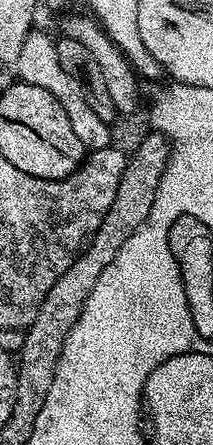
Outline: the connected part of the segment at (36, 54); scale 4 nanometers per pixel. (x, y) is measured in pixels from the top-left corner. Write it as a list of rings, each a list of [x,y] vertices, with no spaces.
[[[31,30],[27,38],[23,38],[23,50],[19,50],[19,62],[17,63],[17,80],[22,84],[43,86],[43,90],[47,90],[47,94],[51,94],[55,102],[59,102],[59,106],[67,110],[71,130],[75,130],[75,138],[83,142],[86,150],[110,147],[114,143],[112,132],[114,129],[105,124],[103,118],[99,118],[99,114],[95,114],[86,89],[85,92],[81,89],[82,81],[76,76],[69,76],[67,70],[59,66],[59,54],[55,54],[57,40],[49,37],[45,32],[37,31]]]

